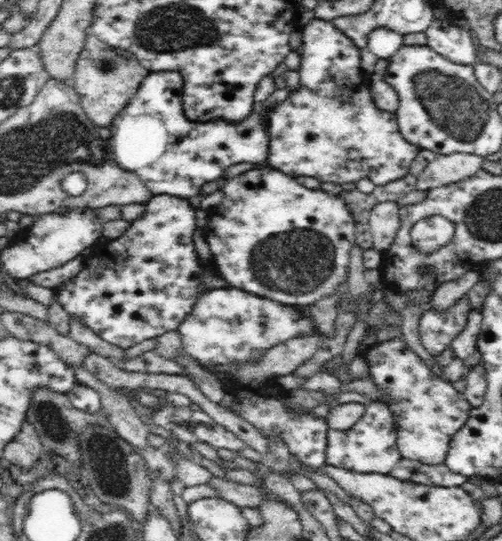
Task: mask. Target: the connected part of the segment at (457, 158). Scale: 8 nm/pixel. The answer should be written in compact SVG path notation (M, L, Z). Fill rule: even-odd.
M455 152L440 155L430 161L417 176L416 189L429 191L436 187L446 186L452 182L460 182L476 174L484 164L484 157L477 154Z

